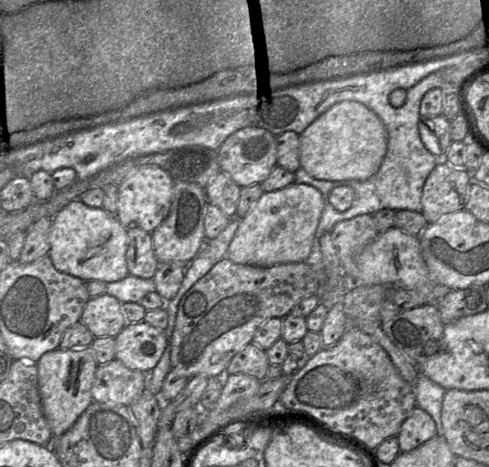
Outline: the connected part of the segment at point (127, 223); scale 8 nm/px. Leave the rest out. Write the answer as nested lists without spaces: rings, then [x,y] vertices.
[[[156,165],[143,166],[129,174],[117,187],[117,219],[125,228],[138,227],[152,233],[169,213],[173,179]]]

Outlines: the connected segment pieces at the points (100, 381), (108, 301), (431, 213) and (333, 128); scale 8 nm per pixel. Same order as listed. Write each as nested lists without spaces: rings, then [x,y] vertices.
[[[117,359],[98,365],[92,399],[98,403],[130,406],[146,389],[147,375],[131,370]]]
[[[102,294],[86,303],[80,319],[94,338],[116,337],[128,324],[123,311],[123,303],[108,294]]]
[[[444,159],[431,171],[422,191],[422,214],[428,224],[456,211],[465,210],[472,172],[448,164]]]
[[[342,101],[320,115],[300,134],[300,167],[318,180],[366,181],[379,169],[387,152],[387,131],[365,105]]]

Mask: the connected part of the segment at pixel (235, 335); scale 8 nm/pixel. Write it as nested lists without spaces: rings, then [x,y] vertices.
[[[222,258],[180,300],[170,352],[171,369],[189,379],[196,375],[223,377],[230,360],[253,341],[255,332],[263,323],[272,318],[283,319],[302,299],[317,295],[317,290],[316,275],[305,261],[258,267]]]

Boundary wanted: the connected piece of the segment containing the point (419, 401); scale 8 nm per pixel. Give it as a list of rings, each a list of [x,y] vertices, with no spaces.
[[[419,374],[414,386],[417,407],[426,411],[435,421],[437,435],[443,435],[441,412],[446,389]]]

